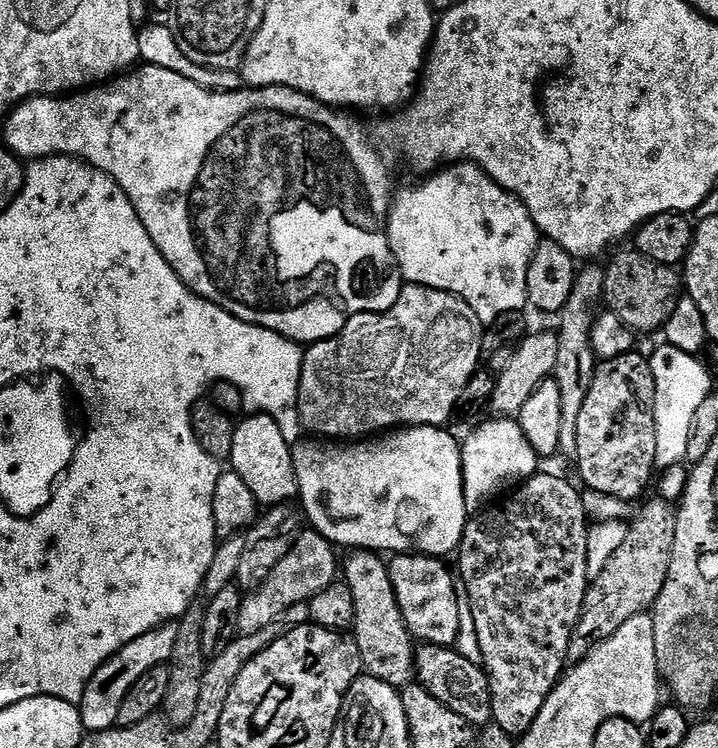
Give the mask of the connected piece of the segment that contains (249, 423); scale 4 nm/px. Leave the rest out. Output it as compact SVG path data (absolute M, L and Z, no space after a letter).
M248 414L237 423L230 468L238 474L238 478L242 478L242 482L246 482L257 505L265 509L277 508L280 504L292 504L299 497L292 445L282 438L282 432L272 417Z

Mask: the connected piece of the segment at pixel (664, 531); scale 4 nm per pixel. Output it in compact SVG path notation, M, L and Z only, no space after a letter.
M647 500L639 505L641 508L636 521L628 524L625 542L606 562L602 577L605 592L597 596L595 593L584 605L576 629L572 631L572 641L568 647L569 661L584 660L599 641L614 635L618 626L630 622L630 618L645 615L656 603L658 594L662 594L662 586L666 586L674 550L677 509L670 500Z

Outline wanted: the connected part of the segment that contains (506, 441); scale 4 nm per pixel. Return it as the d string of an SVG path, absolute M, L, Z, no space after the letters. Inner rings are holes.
M512 418L491 419L485 424L478 425L462 440L460 457L464 475L466 510L469 514L479 513L489 507L497 498L503 497L509 490L515 489L538 472L537 454L530 446L530 442L526 442L526 434L522 434L519 423Z

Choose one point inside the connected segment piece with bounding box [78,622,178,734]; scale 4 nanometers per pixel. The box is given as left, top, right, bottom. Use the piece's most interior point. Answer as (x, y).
(100, 702)

